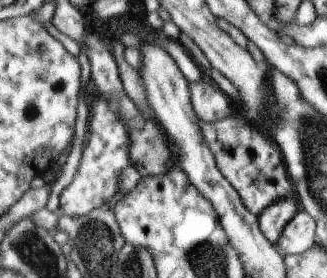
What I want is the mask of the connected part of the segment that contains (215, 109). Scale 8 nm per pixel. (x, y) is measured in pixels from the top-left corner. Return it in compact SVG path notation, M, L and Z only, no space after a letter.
M190 82L189 85L192 104L200 120L210 124L231 114L230 104L221 89L214 88L210 82Z

